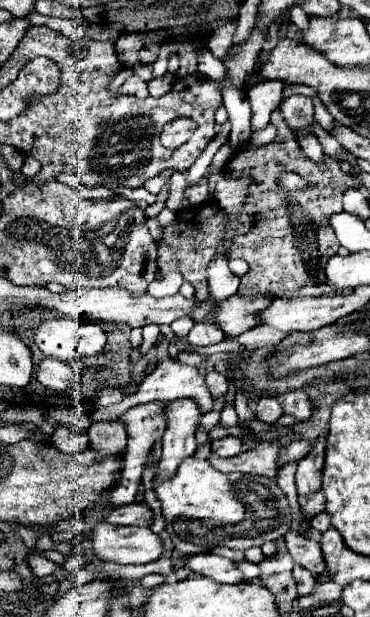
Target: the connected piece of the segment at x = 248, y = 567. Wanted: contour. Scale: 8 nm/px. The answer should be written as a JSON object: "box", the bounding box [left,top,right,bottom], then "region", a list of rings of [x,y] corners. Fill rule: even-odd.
{"box":[235,560,259,582],"region":[[[241,560],[241,562],[235,562],[235,568],[239,570],[239,572],[243,572],[245,574],[245,578],[247,580],[251,580],[251,582],[255,582],[257,578],[259,578],[259,566],[257,564],[253,564],[253,562],[249,562],[249,560]]]}

